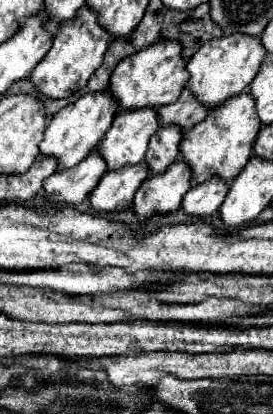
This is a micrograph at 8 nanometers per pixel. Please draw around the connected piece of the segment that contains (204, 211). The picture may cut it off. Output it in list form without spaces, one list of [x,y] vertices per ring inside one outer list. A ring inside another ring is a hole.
[[[213,177],[213,179],[207,179],[195,187],[191,187],[191,191],[185,195],[183,199],[183,209],[189,213],[189,215],[213,215],[225,195],[229,191],[229,183],[219,179],[219,177]]]

